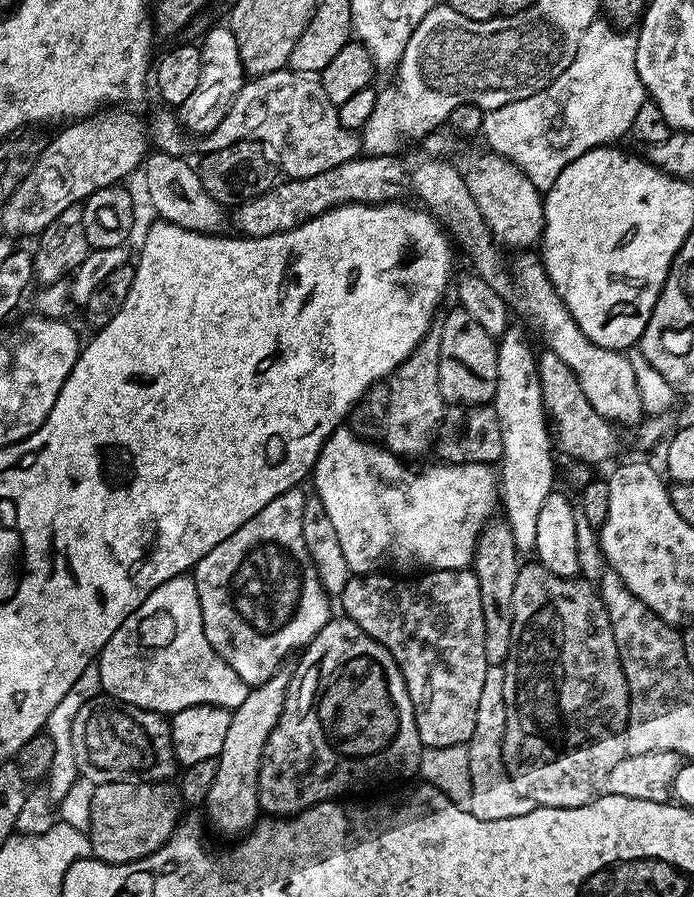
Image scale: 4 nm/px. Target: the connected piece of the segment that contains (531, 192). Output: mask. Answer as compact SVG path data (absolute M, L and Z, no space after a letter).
M482 150L473 160L462 164L462 171L466 186L474 202L478 202L478 210L482 210L488 229L505 249L532 250L541 243L544 234L544 197L514 162L498 153Z

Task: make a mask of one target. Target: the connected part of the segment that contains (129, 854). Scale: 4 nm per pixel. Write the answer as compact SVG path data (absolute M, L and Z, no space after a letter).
M128 780L97 784L93 803L90 805L90 826L87 831L92 856L107 864L129 864L149 856L154 850L160 849L172 836L182 814L180 810L183 808L179 785L171 781L156 781L148 784Z

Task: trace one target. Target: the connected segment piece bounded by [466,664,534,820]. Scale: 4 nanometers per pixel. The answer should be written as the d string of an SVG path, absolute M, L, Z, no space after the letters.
M489 664L486 682L482 682L482 695L478 698L478 714L474 718L474 734L468 739L467 749L470 758L470 786L472 802L470 811L483 820L498 818L518 818L518 814L530 814L534 807L530 797L519 792L504 769L504 735L506 734L506 694L504 693L504 665Z

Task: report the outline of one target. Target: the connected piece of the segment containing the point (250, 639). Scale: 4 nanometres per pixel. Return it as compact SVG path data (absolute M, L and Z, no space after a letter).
M297 486L286 490L278 498L274 498L274 502L267 504L258 514L254 514L254 518L250 518L250 522L246 522L238 530L234 530L234 534L230 534L230 538L226 538L226 542L218 542L214 546L214 550L210 550L205 554L194 569L194 579L196 581L196 589L198 590L198 602L202 610L202 622L206 630L206 638L210 642L210 646L214 646L214 650L229 664L234 670L234 674L238 674L238 678L242 678L242 682L249 686L255 686L266 682L275 672L281 671L284 659L293 652L299 653L308 647L308 643L318 634L318 630L322 630L322 626L326 626L328 620L333 615L332 608L328 605L330 600L329 593L324 591L324 584L320 581L320 575L316 572L315 564L308 559L308 547L302 538L302 510L304 509L304 497L306 495L303 487Z

